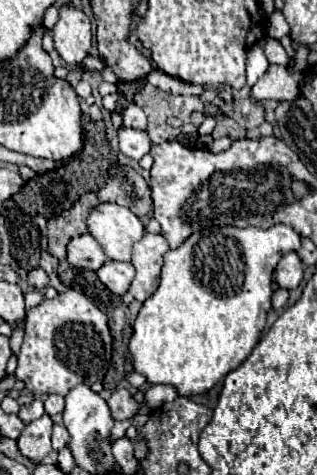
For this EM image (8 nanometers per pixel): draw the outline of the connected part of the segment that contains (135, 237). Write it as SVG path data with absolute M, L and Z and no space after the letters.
M98 204L86 220L88 232L98 240L110 260L130 262L132 246L142 238L144 226L138 216L118 204Z

